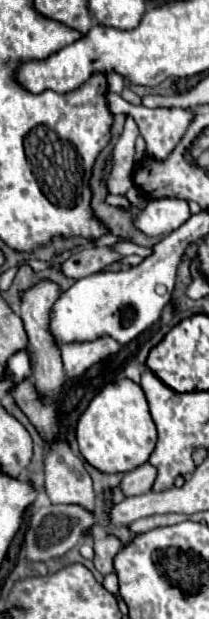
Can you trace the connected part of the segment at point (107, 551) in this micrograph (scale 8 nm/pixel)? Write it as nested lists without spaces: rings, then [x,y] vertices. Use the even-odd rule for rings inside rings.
[[[98,535],[96,541],[94,541],[94,565],[96,569],[102,573],[102,575],[108,575],[108,573],[114,573],[114,557],[116,553],[120,553],[122,549],[122,543],[118,537],[114,535]]]

